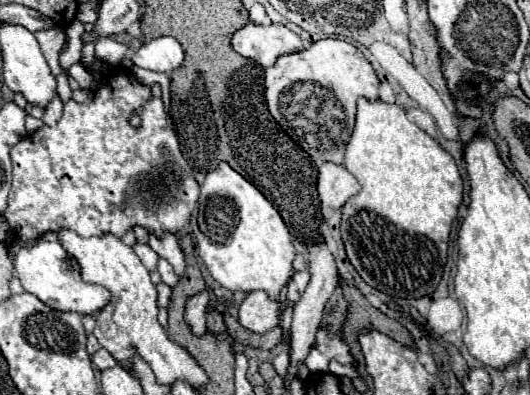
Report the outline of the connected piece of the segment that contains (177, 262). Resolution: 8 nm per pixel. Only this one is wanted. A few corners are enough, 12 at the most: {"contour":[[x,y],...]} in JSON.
{"contour":[[175,234],[147,242],[161,258],[167,258],[177,276],[185,272],[185,258]]}

